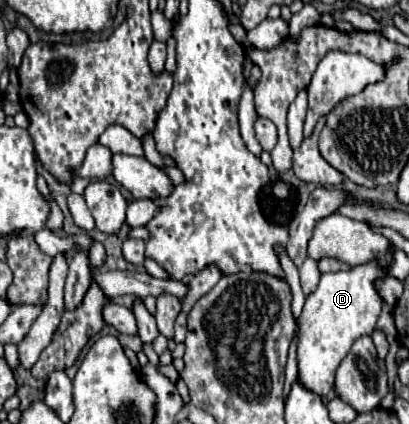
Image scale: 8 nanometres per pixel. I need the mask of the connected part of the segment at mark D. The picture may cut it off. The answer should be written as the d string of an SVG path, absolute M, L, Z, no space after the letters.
M372 259L364 265L356 265L348 271L338 271L338 273L326 273L320 277L318 289L314 291L314 295L306 297L304 303L304 311L300 317L300 343L298 343L298 379L300 383L304 383L306 389L318 393L320 397L326 397L332 387L334 387L334 373L340 365L340 361L346 357L346 353L350 351L352 343L362 337L362 335L370 335L376 327L376 321L380 317L384 299L380 297L378 289L376 289L376 281L388 277L390 265L382 265L378 259Z

